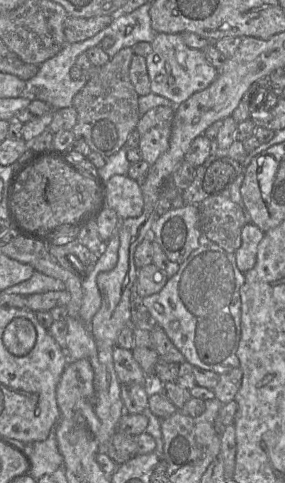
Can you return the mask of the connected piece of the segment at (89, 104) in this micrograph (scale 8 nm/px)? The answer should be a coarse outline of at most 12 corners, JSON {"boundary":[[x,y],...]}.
{"boundary":[[121,49],[73,99],[75,139],[105,158],[136,129],[139,95]]}

